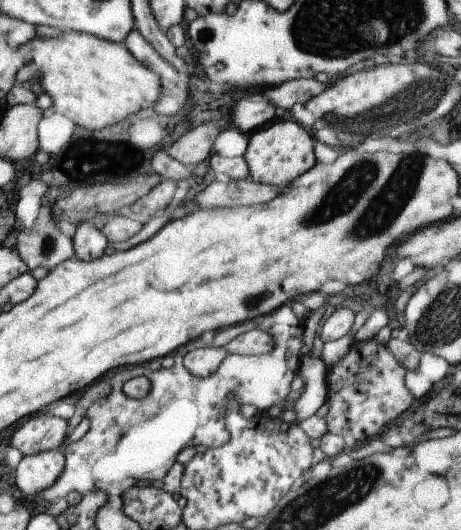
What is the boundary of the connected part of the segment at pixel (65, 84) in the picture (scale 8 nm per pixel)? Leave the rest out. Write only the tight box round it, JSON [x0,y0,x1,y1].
[16,31,164,130]

